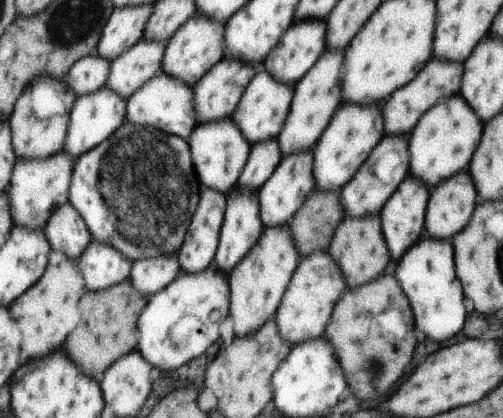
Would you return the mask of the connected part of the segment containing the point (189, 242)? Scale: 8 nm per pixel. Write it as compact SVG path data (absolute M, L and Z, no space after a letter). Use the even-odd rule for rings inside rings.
M204 188L200 202L177 256L181 258L181 268L189 274L199 274L214 265L225 224L225 194Z

